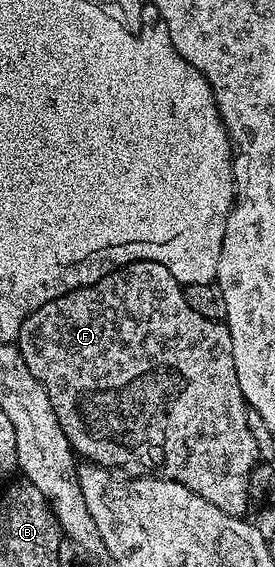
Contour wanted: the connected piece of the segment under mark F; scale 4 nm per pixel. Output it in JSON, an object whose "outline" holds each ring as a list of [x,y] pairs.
{"outline":[[[130,261],[121,265],[80,289],[69,291],[33,311],[23,320],[19,329],[17,344],[25,359],[25,367],[33,371],[33,379],[45,387],[49,395],[49,403],[53,403],[53,411],[61,423],[61,431],[69,439],[71,448],[84,462],[98,465],[108,471],[124,469],[127,475],[147,475],[154,471],[169,481],[176,481],[189,491],[201,495],[213,507],[225,511],[231,517],[246,514],[247,496],[251,493],[251,472],[255,469],[257,454],[255,440],[249,431],[247,419],[247,400],[241,395],[241,387],[237,383],[237,367],[233,363],[233,339],[223,321],[207,319],[205,315],[197,315],[193,307],[189,307],[184,286],[161,263],[156,261]]]}

